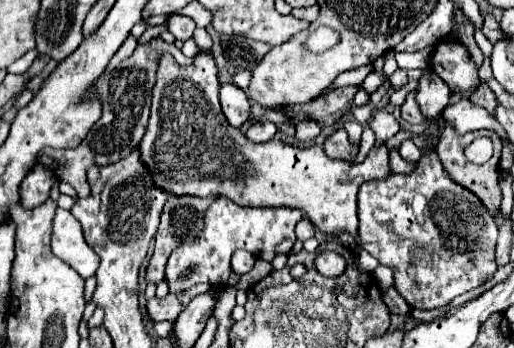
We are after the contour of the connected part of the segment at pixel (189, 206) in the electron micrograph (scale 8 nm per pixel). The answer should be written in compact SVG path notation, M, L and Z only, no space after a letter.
M180 195L180 197L170 197L164 205L164 211L162 211L162 217L160 217L160 227L158 227L158 233L154 237L154 253L152 253L152 259L150 259L150 265L146 269L146 283L160 283L164 279L164 265L170 257L170 253L180 247L184 241L188 241L190 237L194 239L202 227L204 227L204 219L202 215L206 213L206 209L210 207L210 203L214 203L216 195L212 197L206 197L206 199L198 199L194 195Z

